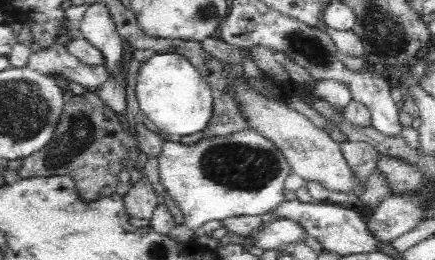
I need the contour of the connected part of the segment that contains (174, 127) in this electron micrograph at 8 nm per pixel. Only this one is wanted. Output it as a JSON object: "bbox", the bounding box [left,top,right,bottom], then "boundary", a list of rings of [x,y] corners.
{"bbox":[135,53,213,139],"boundary":[[[157,53],[147,59],[137,74],[135,92],[141,114],[145,114],[160,131],[175,139],[202,132],[213,116],[211,85],[203,78],[202,72],[181,55]]]}

